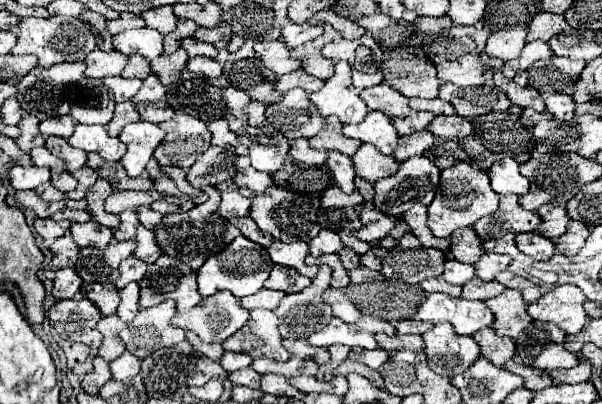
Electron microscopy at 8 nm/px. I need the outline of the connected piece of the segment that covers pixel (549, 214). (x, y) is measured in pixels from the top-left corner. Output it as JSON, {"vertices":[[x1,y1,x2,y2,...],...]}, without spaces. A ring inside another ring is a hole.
{"vertices":[[542,205,536,213,542,219,540,227,536,227,538,235,546,235,548,239,556,239,556,237,566,233,570,217,566,215,564,207,560,207,560,205]]}

